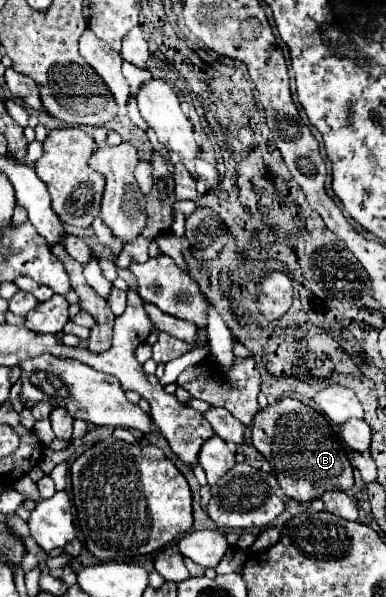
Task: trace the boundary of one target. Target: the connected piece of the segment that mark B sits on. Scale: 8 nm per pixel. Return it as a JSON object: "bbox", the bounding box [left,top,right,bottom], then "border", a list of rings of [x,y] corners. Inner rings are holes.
{"bbox":[252,397,354,503],"border":[[[282,397],[278,403],[260,409],[252,421],[252,443],[272,465],[282,491],[294,501],[308,503],[322,497],[324,491],[348,491],[354,485],[352,465],[340,435],[324,415],[302,401]]]}

